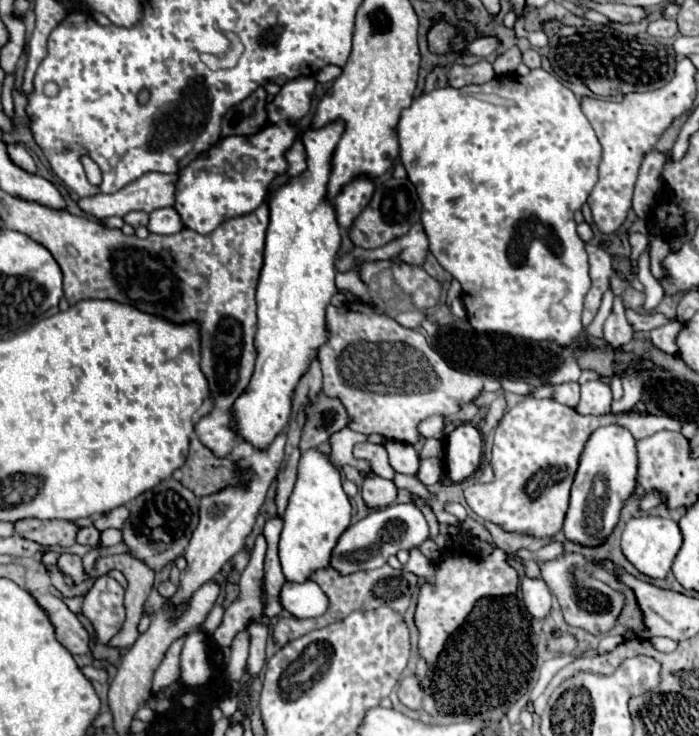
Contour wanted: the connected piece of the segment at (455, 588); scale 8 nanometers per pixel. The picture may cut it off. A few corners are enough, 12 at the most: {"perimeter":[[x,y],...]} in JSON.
{"perimeter":[[500,548],[444,554],[420,588],[418,650],[436,662],[480,598],[510,596],[518,574]]}

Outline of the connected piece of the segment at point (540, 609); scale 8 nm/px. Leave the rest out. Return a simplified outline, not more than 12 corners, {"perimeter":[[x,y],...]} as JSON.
{"perimeter":[[522,578],[522,604],[546,618],[552,594],[546,582]]}

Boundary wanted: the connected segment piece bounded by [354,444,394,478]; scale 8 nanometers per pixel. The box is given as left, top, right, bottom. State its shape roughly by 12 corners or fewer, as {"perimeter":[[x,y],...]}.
{"perimeter":[[356,444],[354,458],[364,458],[382,478],[392,478],[384,446]]}

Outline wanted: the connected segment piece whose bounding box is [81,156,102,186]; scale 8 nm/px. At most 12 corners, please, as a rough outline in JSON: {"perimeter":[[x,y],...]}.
{"perimeter":[[82,156],[87,178],[92,185],[99,185],[102,173],[88,156]]}

